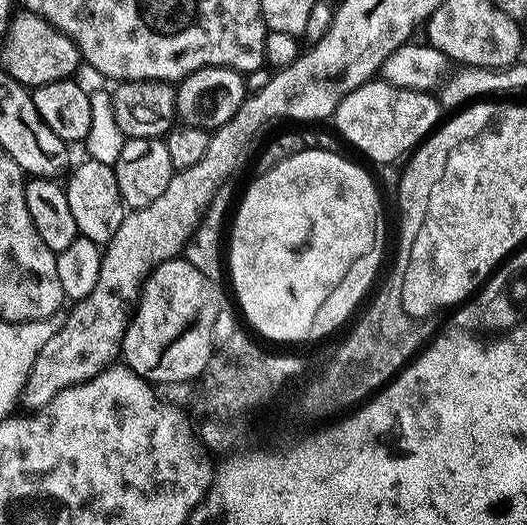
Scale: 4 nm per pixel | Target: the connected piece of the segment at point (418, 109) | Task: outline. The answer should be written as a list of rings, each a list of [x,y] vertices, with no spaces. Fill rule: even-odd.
[[[375,78],[348,94],[336,106],[332,124],[354,148],[359,148],[370,160],[390,164],[414,149],[439,127],[440,104],[430,92],[414,92],[410,88],[397,88],[388,81]]]

